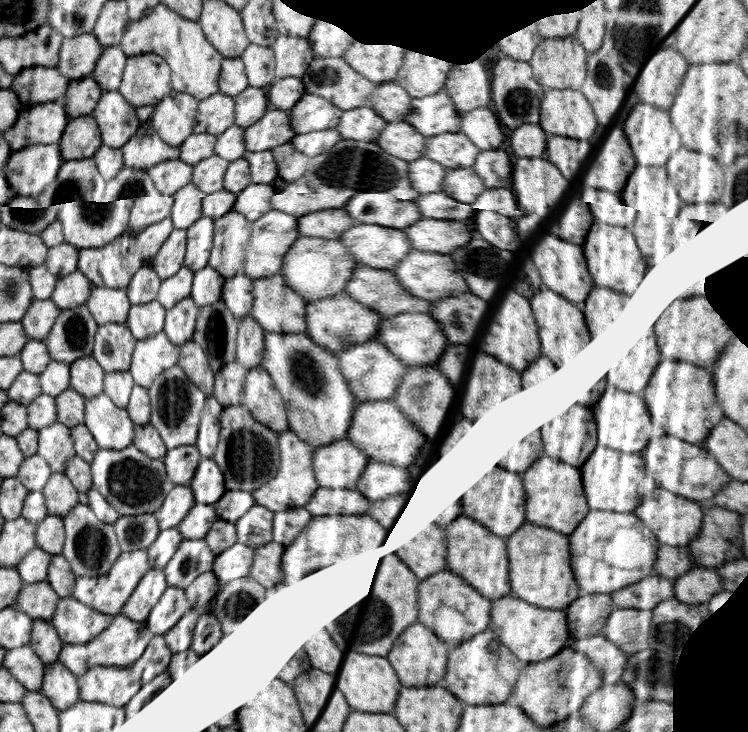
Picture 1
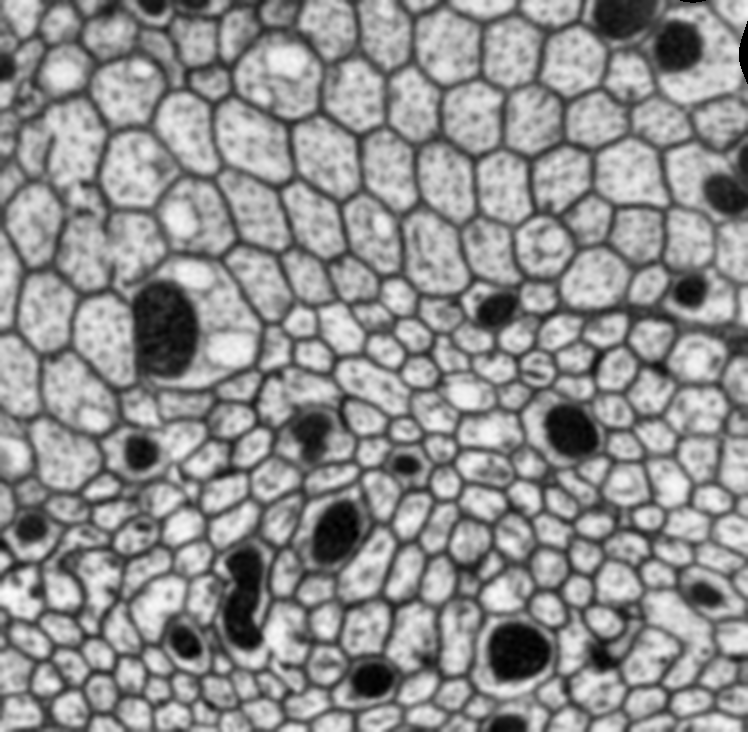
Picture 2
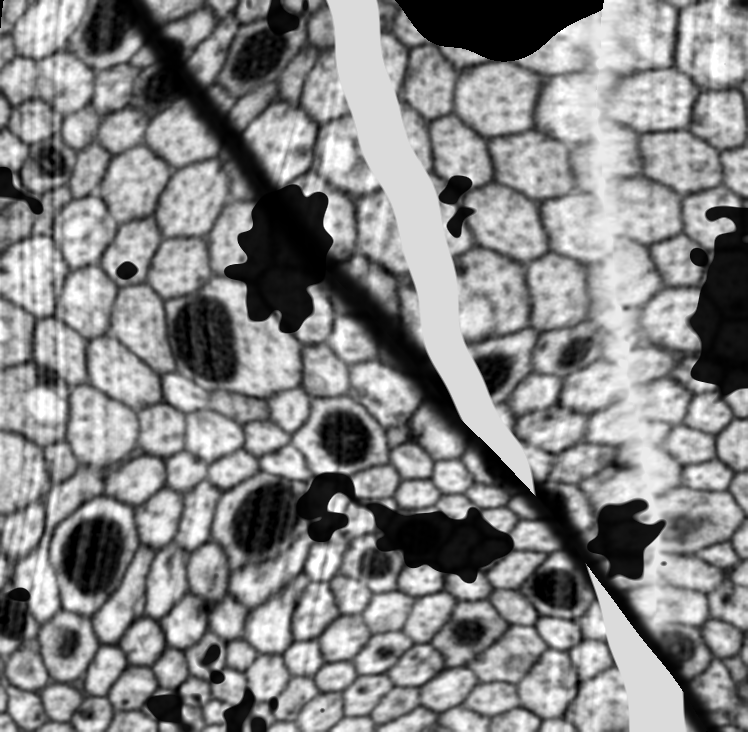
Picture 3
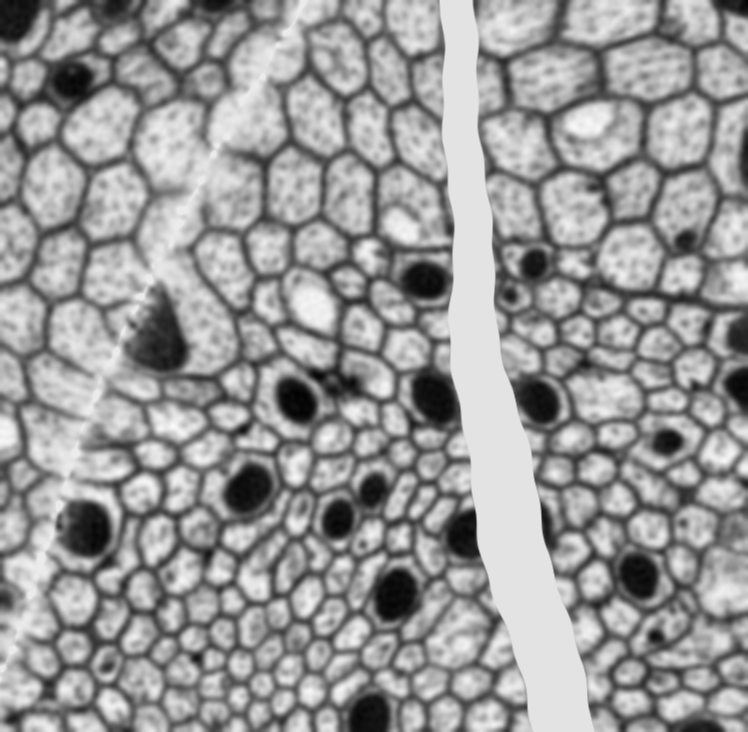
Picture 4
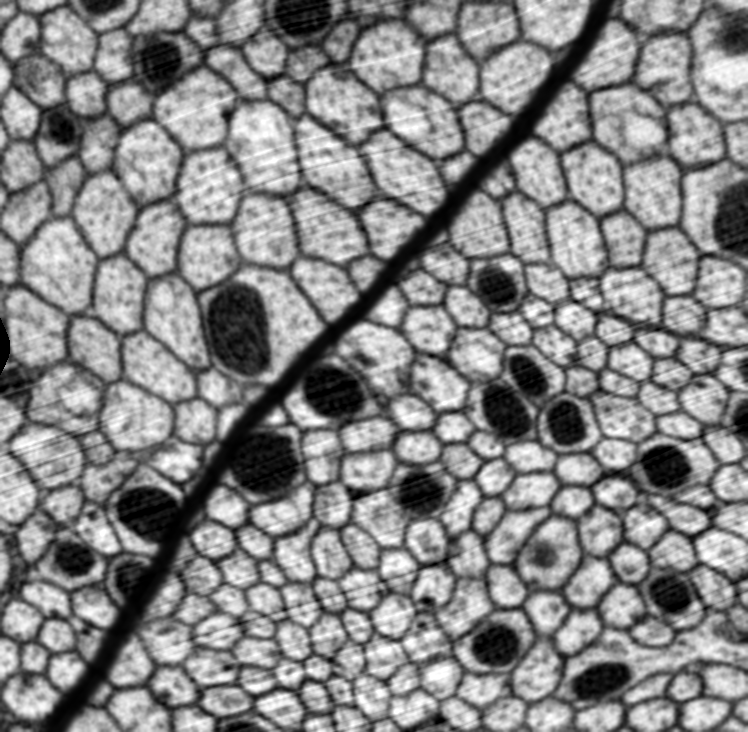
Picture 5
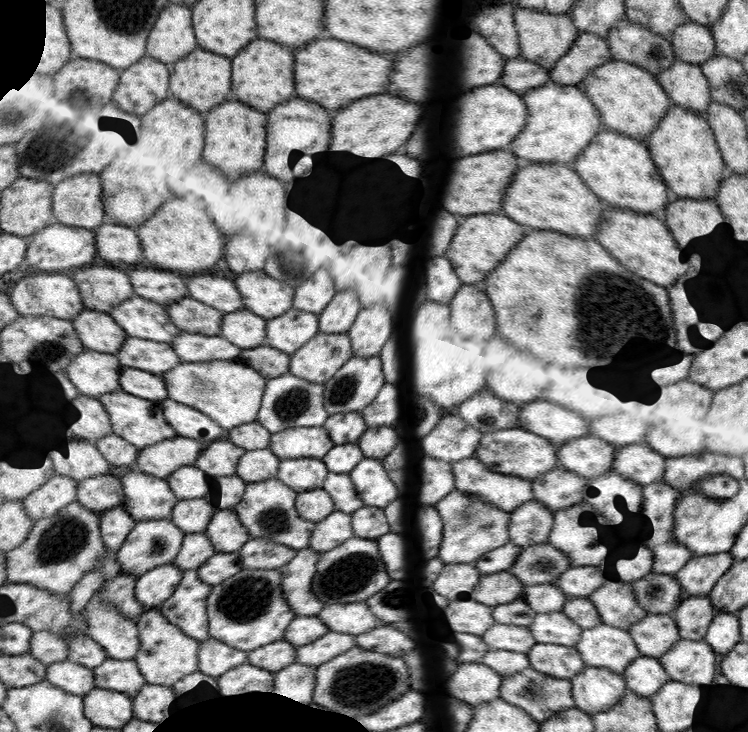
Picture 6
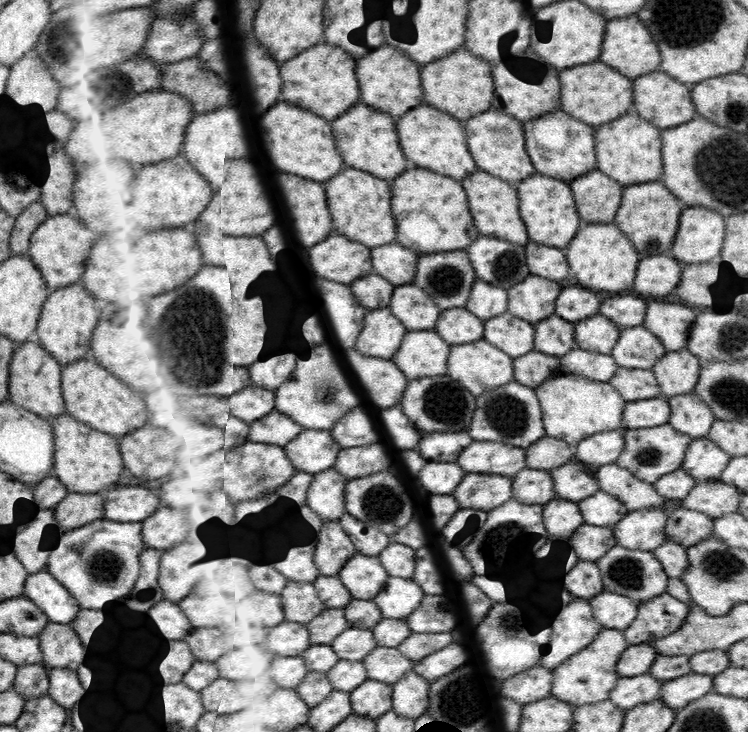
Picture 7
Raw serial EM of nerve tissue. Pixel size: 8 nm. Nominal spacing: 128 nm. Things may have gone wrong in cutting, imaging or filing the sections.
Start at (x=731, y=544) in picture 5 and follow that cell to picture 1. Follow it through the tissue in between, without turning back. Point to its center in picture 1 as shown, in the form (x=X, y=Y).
(x=259, y=63)

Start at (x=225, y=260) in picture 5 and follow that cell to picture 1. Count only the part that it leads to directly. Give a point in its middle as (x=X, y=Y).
(x=417, y=657)

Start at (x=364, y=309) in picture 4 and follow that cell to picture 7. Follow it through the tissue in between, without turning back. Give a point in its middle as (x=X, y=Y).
(x=380, y=336)

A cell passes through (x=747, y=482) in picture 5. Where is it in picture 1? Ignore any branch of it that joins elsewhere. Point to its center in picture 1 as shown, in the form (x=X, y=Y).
(x=329, y=79)

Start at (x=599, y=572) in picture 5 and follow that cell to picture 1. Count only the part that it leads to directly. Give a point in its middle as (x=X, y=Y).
(x=207, y=174)

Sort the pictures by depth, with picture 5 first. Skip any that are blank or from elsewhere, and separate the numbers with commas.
5, 3, 4, 7, 6, 2, 1

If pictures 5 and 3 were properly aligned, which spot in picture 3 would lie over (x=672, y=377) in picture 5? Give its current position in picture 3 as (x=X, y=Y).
(x=711, y=420)

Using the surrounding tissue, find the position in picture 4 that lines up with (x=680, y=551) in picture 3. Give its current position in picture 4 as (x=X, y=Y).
(x=650, y=473)

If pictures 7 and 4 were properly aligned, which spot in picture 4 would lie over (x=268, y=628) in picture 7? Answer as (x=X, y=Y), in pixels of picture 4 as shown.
(x=225, y=650)

